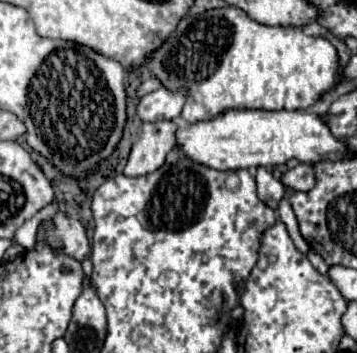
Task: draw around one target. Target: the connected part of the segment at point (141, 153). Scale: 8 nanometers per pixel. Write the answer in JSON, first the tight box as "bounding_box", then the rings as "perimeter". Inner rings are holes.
{"bounding_box":[123,121,175,177],"perimeter":[[[173,121],[145,123],[137,143],[131,149],[123,175],[141,177],[157,171],[165,163],[167,153],[175,147],[175,129]]]}

